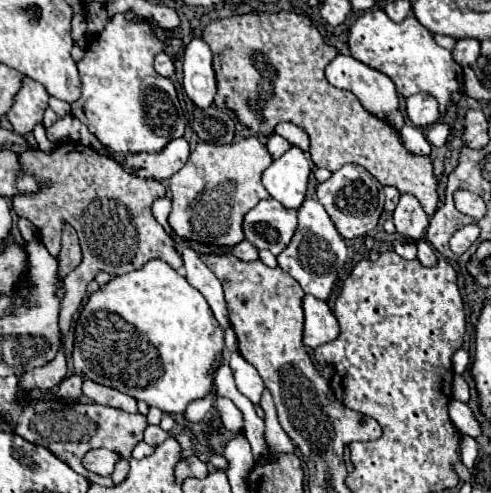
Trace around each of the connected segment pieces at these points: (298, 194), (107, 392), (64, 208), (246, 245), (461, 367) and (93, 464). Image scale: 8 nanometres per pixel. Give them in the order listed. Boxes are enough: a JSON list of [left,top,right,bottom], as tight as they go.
[[263,147,311,209],[83,379,137,413],[13,143,183,337],[231,239,257,261],[453,349,469,375],[83,448,121,477]]

